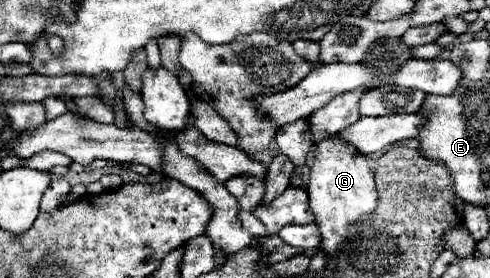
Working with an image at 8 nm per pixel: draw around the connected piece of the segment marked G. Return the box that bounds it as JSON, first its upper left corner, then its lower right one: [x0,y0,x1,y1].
[306,136,378,258]

